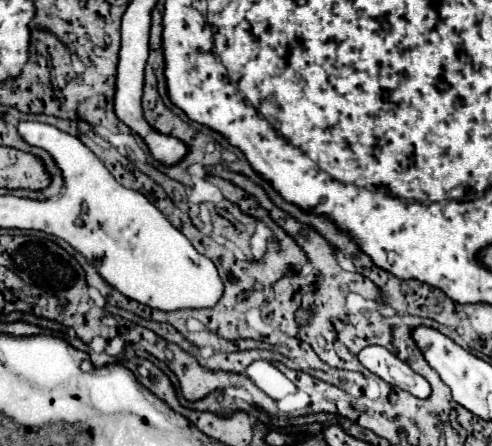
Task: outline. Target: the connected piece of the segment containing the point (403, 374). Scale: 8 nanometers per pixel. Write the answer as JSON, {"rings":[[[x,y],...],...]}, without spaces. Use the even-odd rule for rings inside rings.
{"rings":[[[366,346],[358,354],[358,360],[365,368],[380,376],[384,382],[410,392],[416,398],[430,396],[430,384],[416,374],[406,362],[400,362],[392,352],[382,346]]]}

